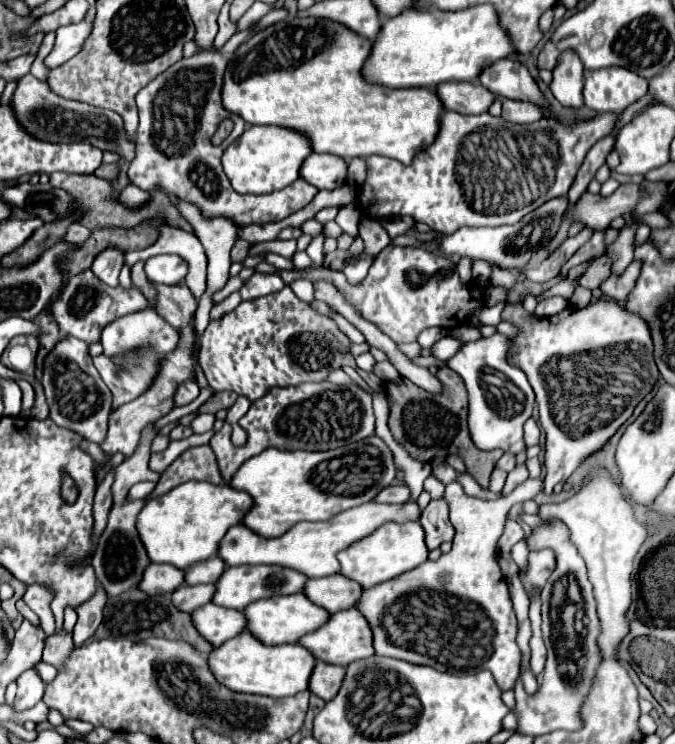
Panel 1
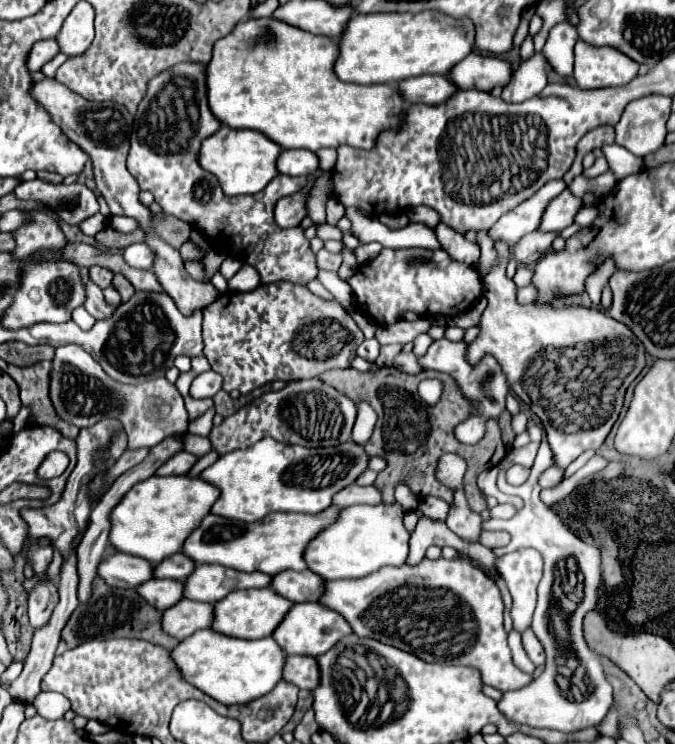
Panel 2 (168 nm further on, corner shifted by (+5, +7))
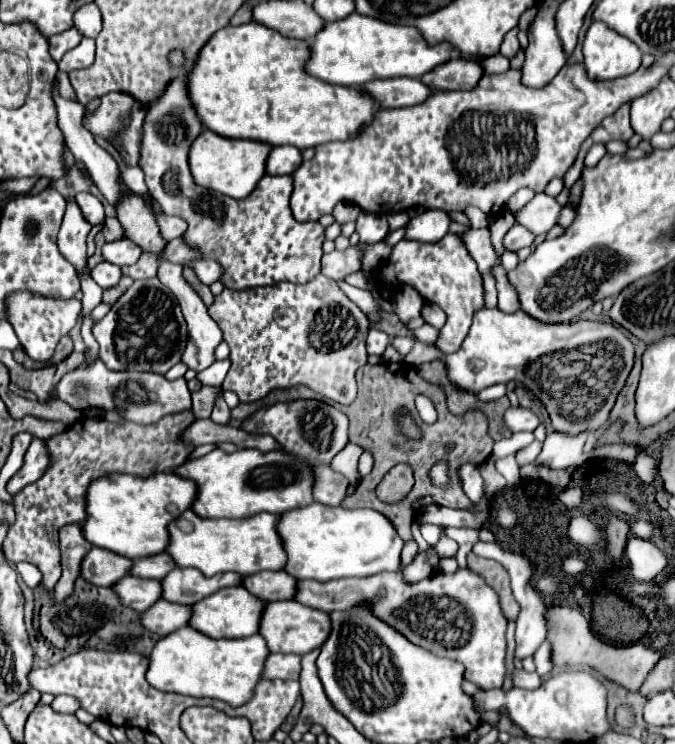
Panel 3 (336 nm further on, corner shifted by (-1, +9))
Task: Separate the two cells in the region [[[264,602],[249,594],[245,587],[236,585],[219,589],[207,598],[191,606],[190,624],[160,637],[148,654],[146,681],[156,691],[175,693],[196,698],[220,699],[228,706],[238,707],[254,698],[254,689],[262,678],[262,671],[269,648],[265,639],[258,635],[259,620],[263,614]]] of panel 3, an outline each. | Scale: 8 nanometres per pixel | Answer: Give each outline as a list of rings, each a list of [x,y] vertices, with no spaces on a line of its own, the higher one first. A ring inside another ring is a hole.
[[[240,585],[219,589],[191,606],[190,627],[211,638],[249,637],[259,632],[263,606],[261,599],[249,594]]]
[[[181,627],[160,637],[148,654],[146,681],[156,691],[196,698],[220,699],[238,707],[254,698],[254,689],[262,678],[269,648],[261,635],[242,638],[211,638],[199,630]]]

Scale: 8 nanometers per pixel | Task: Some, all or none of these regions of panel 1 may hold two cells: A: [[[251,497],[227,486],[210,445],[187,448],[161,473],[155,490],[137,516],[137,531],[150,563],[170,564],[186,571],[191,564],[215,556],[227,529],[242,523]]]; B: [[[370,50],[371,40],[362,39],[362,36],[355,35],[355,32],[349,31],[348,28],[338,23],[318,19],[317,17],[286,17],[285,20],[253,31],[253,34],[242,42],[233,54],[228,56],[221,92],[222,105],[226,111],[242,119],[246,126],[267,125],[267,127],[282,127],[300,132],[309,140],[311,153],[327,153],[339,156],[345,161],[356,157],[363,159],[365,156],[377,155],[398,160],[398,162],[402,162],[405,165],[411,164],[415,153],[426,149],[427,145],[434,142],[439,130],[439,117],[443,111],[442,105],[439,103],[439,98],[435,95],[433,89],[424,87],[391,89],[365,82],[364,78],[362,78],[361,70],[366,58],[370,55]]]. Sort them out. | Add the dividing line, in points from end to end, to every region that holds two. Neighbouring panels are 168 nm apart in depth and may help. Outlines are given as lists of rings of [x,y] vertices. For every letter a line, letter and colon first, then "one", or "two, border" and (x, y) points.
A: two, border (225, 483), (214, 484), (205, 480), (188, 480), (161, 495), (148, 498)
B: one

